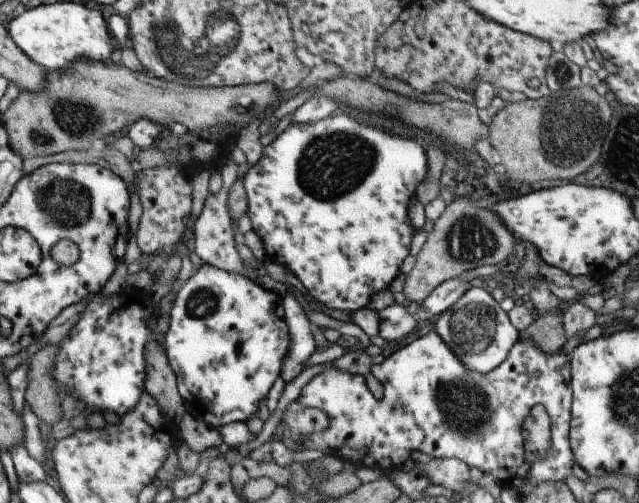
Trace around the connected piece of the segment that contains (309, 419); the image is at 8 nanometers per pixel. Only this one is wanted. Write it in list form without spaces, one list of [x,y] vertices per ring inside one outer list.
[[[298,399],[287,406],[281,422],[285,426],[281,441],[295,452],[303,450],[302,442],[308,434],[320,434],[330,426],[330,420],[322,410],[303,406]]]

